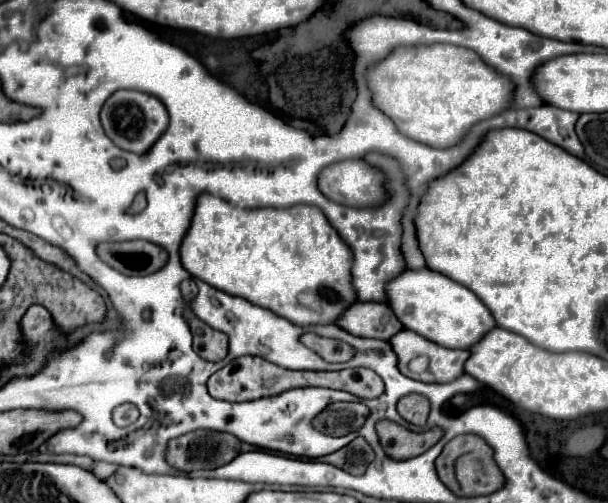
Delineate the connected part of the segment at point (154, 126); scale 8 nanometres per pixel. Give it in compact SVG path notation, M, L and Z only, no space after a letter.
M121 89L115 91L103 105L101 109L101 125L107 133L107 137L121 149L133 151L133 153L145 153L167 129L169 125L169 115L165 105L149 95L149 93L139 93L139 91L129 91Z

